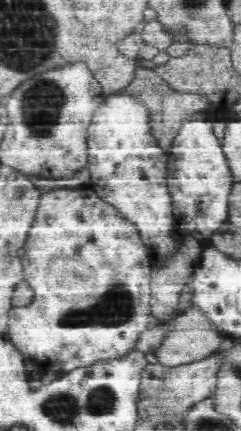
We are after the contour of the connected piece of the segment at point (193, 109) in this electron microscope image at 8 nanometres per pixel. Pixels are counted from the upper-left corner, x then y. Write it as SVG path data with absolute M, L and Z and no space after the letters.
M140 67L135 75L135 80L123 90L131 92L131 94L137 94L147 104L147 108L151 110L151 127L154 128L158 144L166 152L172 146L180 127L186 121L189 121L192 116L198 116L200 112L206 113L209 108L214 107L211 105L214 102L214 97L203 94L179 93L162 78L159 78L155 71Z

